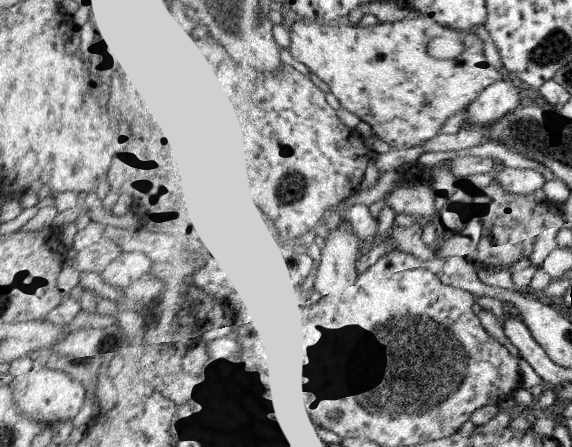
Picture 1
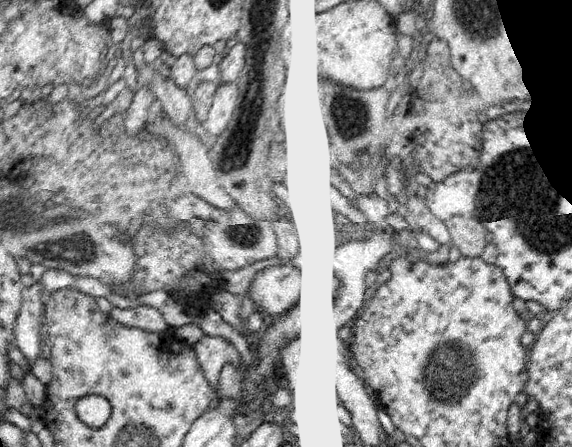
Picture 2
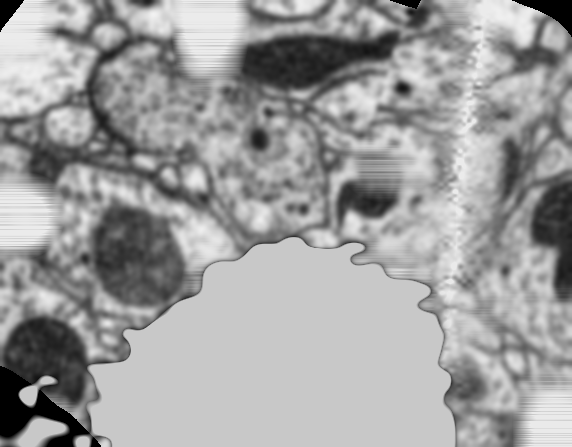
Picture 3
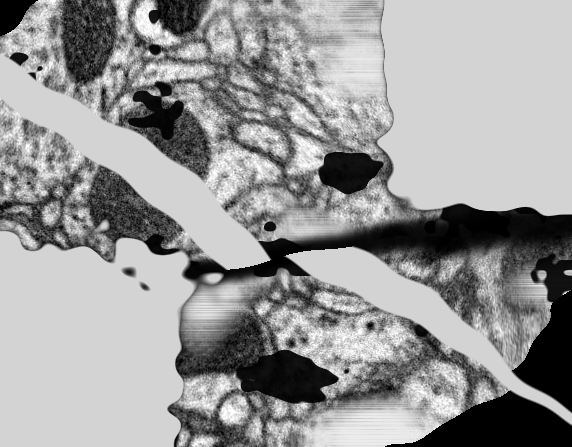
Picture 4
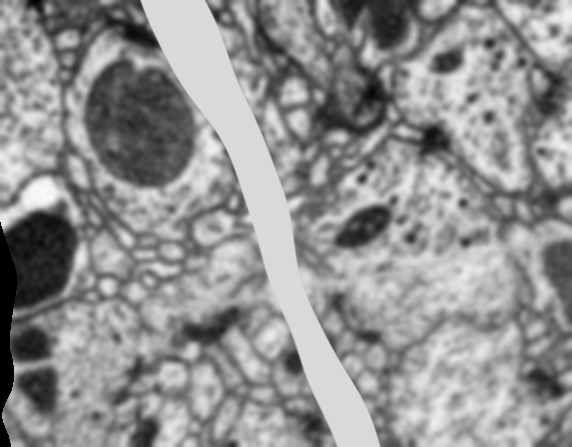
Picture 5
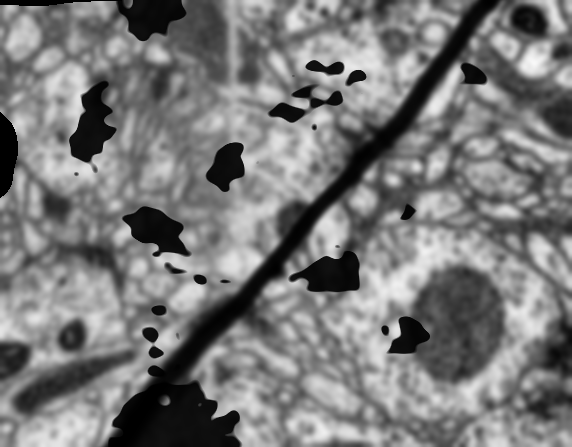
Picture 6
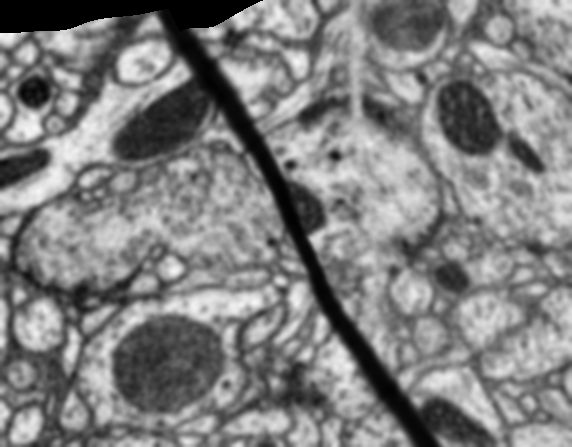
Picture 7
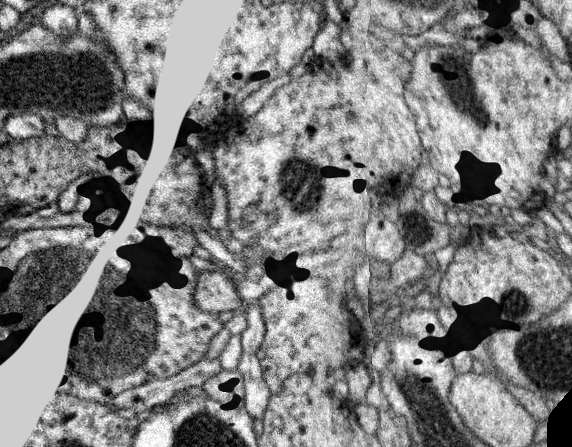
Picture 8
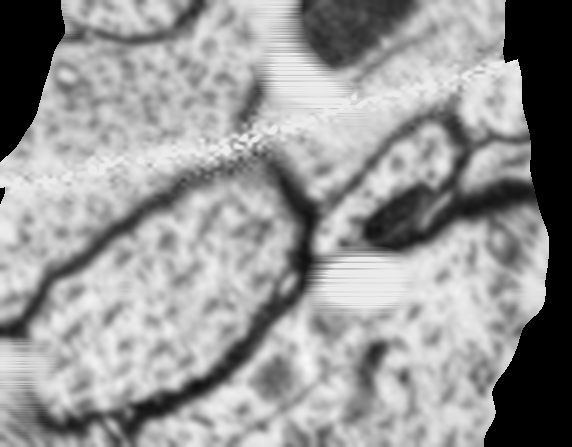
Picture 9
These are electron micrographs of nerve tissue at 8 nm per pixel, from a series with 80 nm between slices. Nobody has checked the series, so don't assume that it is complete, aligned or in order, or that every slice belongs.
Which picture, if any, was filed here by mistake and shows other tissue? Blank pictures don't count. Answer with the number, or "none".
9

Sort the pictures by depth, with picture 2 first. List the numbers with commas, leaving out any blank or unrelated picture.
2, 6, 1, 5, 8, 4, 7, 3

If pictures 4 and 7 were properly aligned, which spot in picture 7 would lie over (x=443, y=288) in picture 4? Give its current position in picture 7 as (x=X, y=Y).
(x=315, y=71)

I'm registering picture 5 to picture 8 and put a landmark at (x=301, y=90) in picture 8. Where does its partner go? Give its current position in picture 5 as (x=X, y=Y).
(x=461, y=193)

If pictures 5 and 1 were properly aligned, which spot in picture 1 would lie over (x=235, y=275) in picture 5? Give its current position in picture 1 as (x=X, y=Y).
(x=201, y=287)

